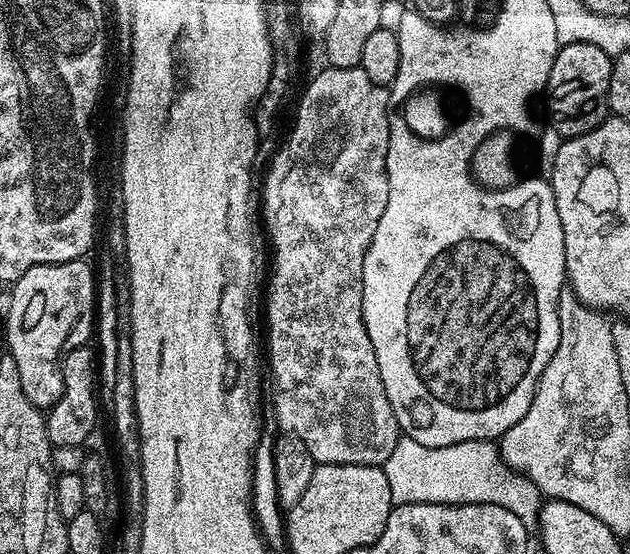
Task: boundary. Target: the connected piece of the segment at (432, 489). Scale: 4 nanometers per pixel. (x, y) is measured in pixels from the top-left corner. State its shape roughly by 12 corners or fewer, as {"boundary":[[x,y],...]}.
{"boundary":[[494,441],[424,447],[384,466],[395,505],[495,505],[527,527],[544,498]]}

